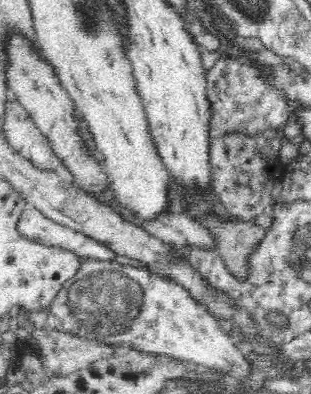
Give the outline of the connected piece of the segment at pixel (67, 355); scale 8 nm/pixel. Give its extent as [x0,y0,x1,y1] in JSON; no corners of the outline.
[33,331,95,377]

